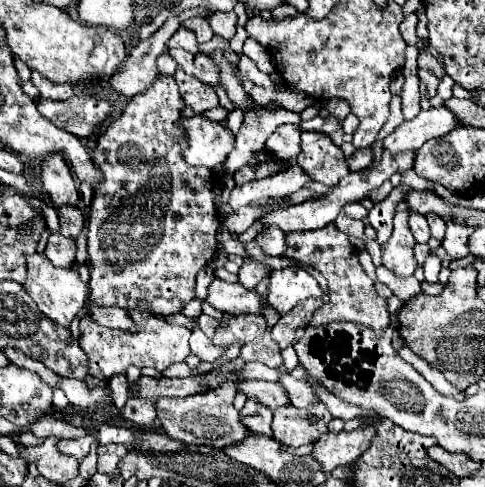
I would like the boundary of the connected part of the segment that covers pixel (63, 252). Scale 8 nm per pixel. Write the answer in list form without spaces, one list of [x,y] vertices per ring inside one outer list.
[[[51,234],[47,248],[45,248],[45,256],[53,262],[53,266],[57,268],[69,268],[71,262],[75,260],[75,240],[61,236],[61,234]]]

